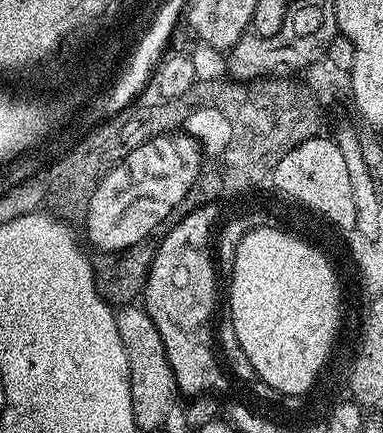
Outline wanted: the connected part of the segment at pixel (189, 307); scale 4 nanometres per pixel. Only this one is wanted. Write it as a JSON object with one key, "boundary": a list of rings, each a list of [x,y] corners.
{"boundary":[[[199,210],[170,234],[155,262],[154,273],[146,277],[145,289],[140,295],[146,314],[152,324],[156,324],[160,340],[164,340],[164,352],[168,352],[168,364],[172,364],[172,376],[178,389],[189,396],[214,392],[222,382],[222,372],[224,374],[216,357],[216,338],[212,326],[210,330],[214,297],[218,294],[214,287],[216,266],[209,264],[206,258],[206,225],[212,218],[212,210]]]}

